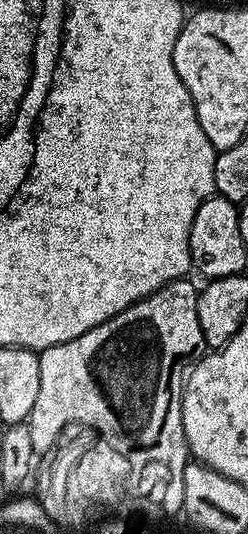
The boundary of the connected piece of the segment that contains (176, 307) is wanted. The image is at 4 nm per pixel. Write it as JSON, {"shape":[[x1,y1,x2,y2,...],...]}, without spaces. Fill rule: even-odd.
{"shape":[[190,279,173,281,132,303,132,307,120,311,120,315,92,327,92,331,84,331,84,335,68,343,41,350,37,354,40,391,28,420,35,454,49,454,68,424,86,424,97,431,101,440,125,455,133,455,137,449,154,449,153,468,170,473,170,481,166,481,166,497,170,497,170,489,178,493,178,469,185,469,188,462,182,418,182,387,199,352,197,349,206,345,200,331,198,295,199,290,196,285,194,289]]}

